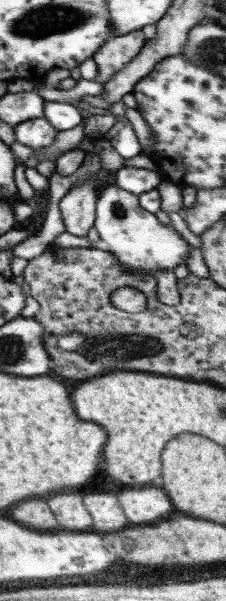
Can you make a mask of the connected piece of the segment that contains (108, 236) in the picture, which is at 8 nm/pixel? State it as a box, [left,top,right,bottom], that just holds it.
[93,184,190,275]

